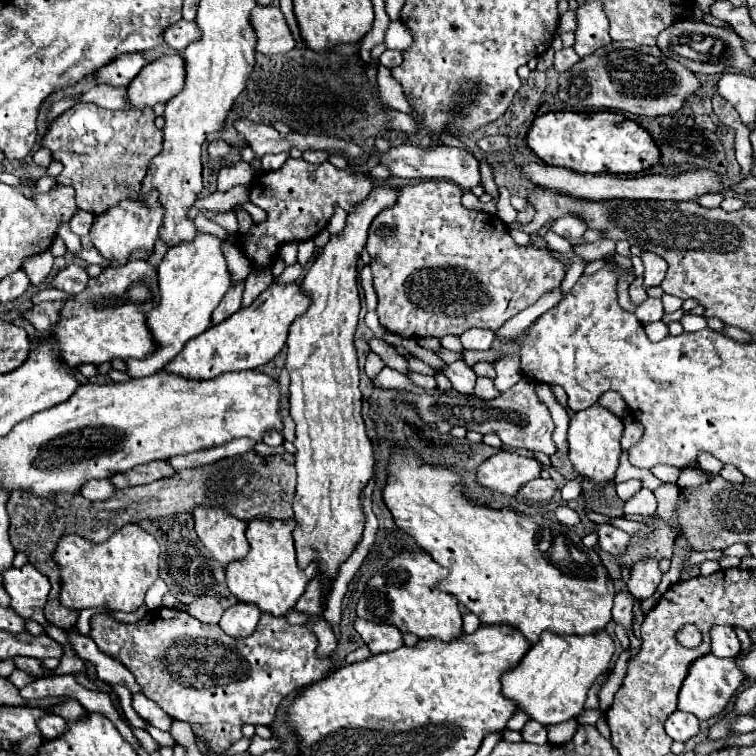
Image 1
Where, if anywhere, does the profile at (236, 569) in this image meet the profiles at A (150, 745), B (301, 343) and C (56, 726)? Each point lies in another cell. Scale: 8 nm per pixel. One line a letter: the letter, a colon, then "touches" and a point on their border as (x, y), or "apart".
A: apart
B: touches (296, 553)
C: apart

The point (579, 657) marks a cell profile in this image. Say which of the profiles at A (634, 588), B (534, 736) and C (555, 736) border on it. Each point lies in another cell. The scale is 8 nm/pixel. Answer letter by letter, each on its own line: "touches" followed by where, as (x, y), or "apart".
A: apart
B: touches (538, 721)
C: touches (562, 721)

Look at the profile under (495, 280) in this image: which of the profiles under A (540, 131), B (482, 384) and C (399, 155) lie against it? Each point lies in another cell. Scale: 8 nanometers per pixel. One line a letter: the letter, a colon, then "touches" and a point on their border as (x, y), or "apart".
A: apart
B: apart
C: touches (441, 180)

